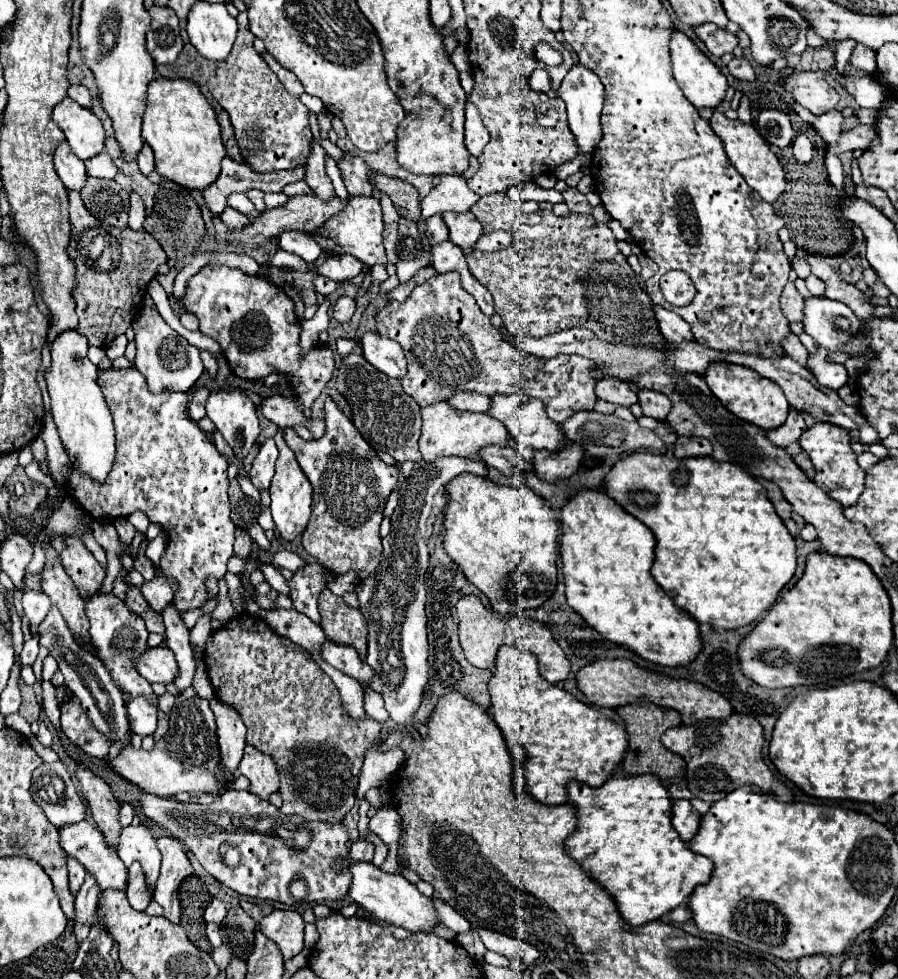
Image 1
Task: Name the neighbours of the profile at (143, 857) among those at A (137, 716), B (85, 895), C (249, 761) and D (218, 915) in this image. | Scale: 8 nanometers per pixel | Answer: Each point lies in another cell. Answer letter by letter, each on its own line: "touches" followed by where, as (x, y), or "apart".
A: apart
B: apart
C: apart
D: apart

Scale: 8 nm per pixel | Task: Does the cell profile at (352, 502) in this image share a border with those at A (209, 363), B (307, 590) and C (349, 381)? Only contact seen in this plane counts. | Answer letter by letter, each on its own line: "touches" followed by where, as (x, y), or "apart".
A: apart
B: touches (322, 566)
C: touches (362, 435)

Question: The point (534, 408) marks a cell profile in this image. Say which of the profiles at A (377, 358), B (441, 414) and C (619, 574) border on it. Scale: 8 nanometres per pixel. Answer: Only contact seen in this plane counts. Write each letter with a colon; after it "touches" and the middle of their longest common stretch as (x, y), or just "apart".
A: apart
B: touches (499, 421)
C: apart

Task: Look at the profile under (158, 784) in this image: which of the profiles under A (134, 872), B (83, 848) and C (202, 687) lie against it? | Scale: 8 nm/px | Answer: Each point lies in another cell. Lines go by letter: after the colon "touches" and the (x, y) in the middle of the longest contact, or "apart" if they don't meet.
A: apart
B: apart
C: touches (199, 695)

